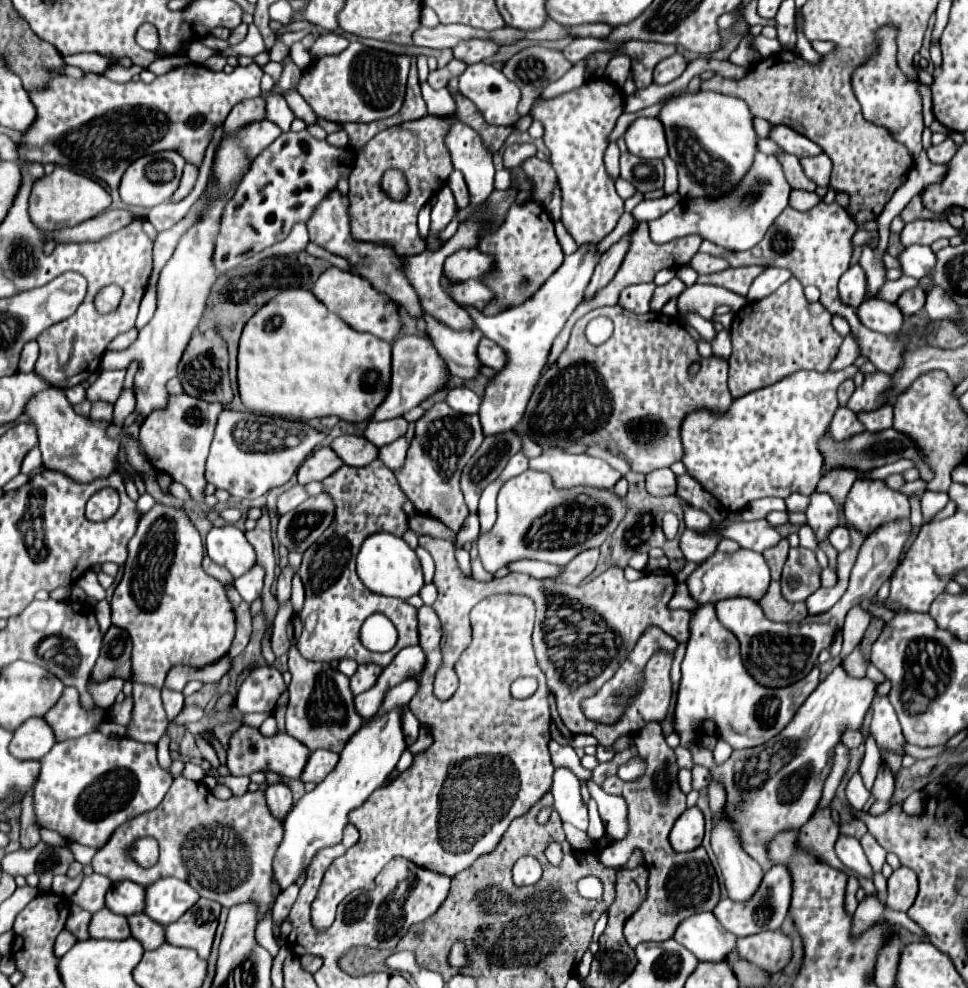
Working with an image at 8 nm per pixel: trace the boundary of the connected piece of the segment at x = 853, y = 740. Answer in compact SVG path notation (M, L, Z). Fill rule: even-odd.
M844 731L844 735L842 735L842 743L844 743L848 749L856 749L856 747L860 747L864 741L866 741L866 737L864 737L862 731Z

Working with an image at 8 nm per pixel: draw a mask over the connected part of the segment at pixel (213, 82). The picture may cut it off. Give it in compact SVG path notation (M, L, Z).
M190 63L156 77L156 81L150 85L141 80L116 83L108 81L104 75L92 73L88 73L86 79L72 79L66 75L58 77L50 81L44 91L30 93L32 103L38 109L38 119L34 127L24 133L20 157L38 163L58 163L74 169L76 173L84 173L86 177L96 177L102 181L106 181L106 177L122 177L124 169L128 169L132 161L136 161L144 153L158 153L162 149L178 151L188 163L200 165L204 151L212 139L214 127L224 121L232 105L260 95L262 75L264 71L256 63L250 63L246 67L238 65L230 75L226 75L224 71L210 71L198 63Z

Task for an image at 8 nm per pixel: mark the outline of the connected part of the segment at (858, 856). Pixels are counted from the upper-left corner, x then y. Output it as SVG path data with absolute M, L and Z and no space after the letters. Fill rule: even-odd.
M840 833L834 849L836 849L838 859L844 863L844 867L852 869L854 873L858 873L860 877L866 877L866 879L874 877L872 867L868 865L868 859L866 859L866 855L862 851L862 845L860 845L860 841L856 837Z

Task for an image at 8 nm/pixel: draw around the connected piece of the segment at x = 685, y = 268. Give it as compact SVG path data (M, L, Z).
M682 265L680 269L676 269L676 277L680 277L688 287L692 287L694 281L698 279L698 273L690 265Z

